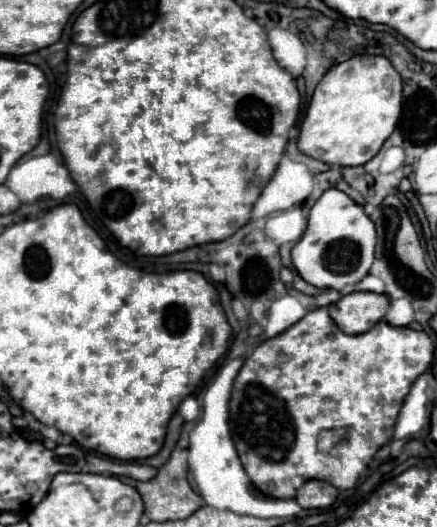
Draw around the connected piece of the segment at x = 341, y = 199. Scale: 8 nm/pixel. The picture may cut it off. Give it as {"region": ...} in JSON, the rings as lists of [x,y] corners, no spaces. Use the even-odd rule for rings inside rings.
{"region":[[[327,189],[313,205],[307,231],[293,247],[291,257],[295,269],[309,285],[341,291],[345,285],[359,283],[369,273],[373,265],[375,241],[375,225],[365,215],[363,207],[343,191]]]}

